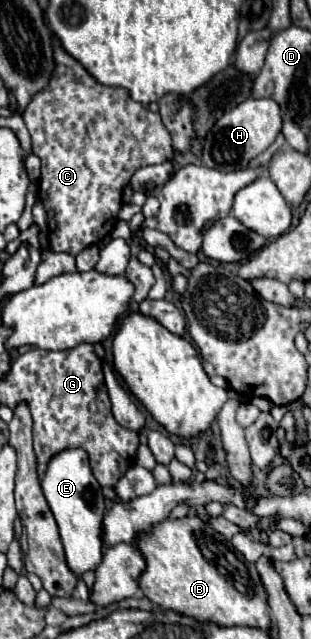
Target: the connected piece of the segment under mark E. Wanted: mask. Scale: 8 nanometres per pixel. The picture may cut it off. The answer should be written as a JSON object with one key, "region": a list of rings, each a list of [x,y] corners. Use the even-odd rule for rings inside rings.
{"region":[[[68,448],[50,458],[44,478],[42,490],[50,504],[50,510],[58,522],[66,562],[74,574],[84,574],[86,570],[94,570],[102,560],[102,518],[106,512],[102,488],[94,478],[88,462],[88,452],[82,448]]]}

